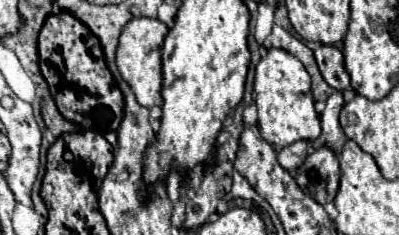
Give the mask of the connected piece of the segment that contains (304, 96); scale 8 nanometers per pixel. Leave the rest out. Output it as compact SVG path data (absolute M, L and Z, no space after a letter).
M269 48L267 54L259 60L257 68L255 68L255 82L253 82L253 88L255 88L255 104L257 104L257 110L259 110L259 130L261 130L261 136L273 144L275 148L283 148L283 146L289 146L291 142L297 142L297 140L315 140L319 138L321 134L321 122L319 122L319 114L315 112L315 100L313 100L313 94L311 94L311 78L305 70L305 66L293 56L289 54L287 50L283 48Z

